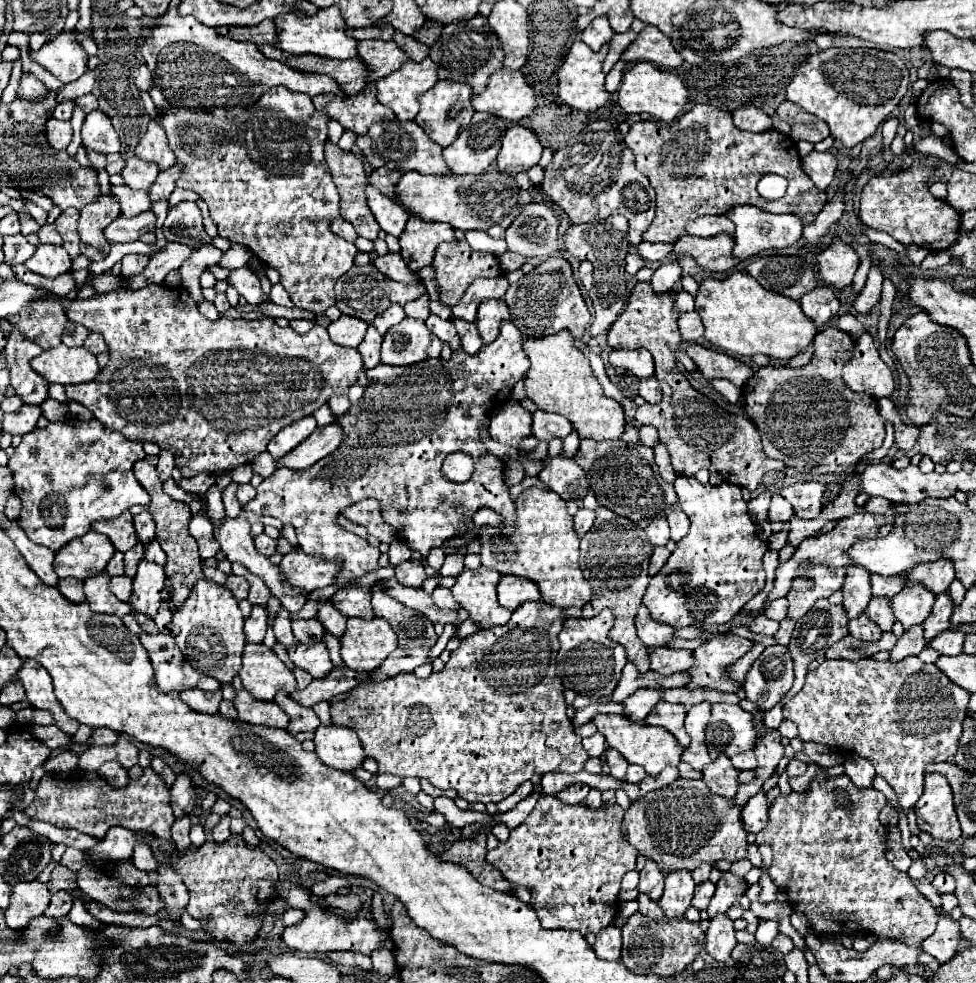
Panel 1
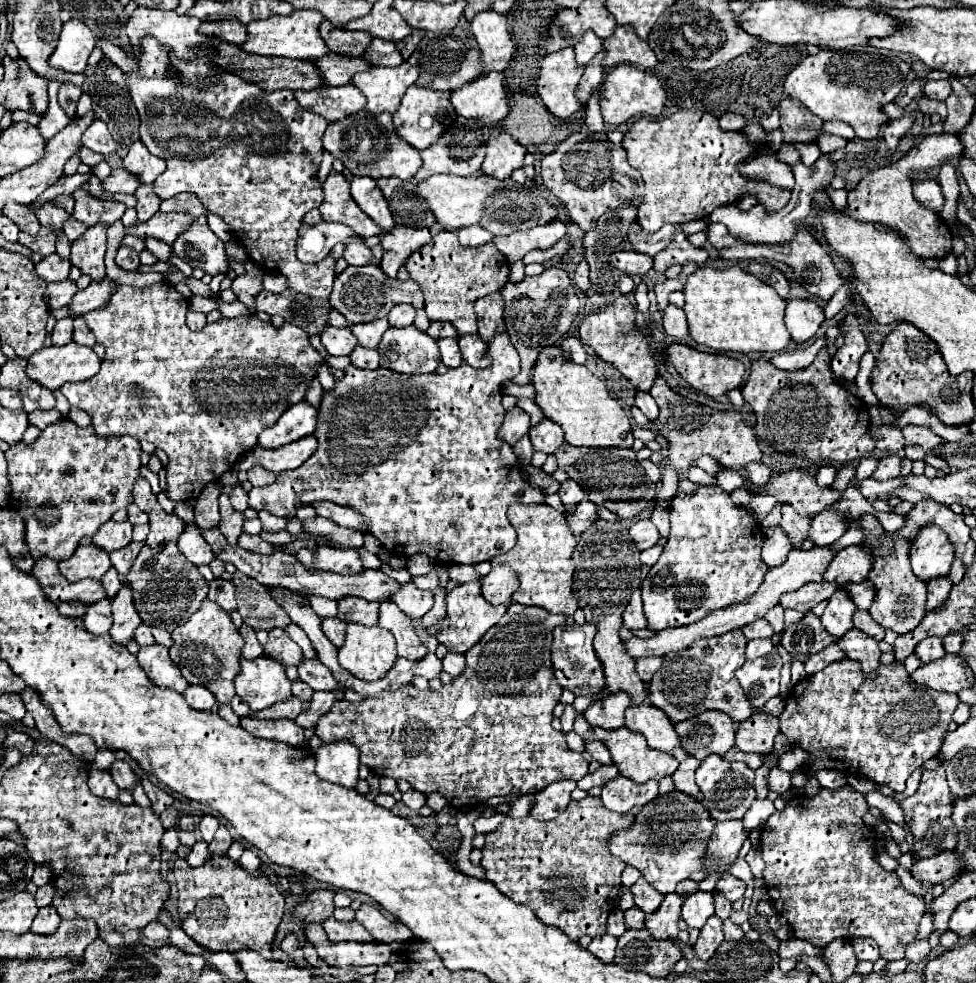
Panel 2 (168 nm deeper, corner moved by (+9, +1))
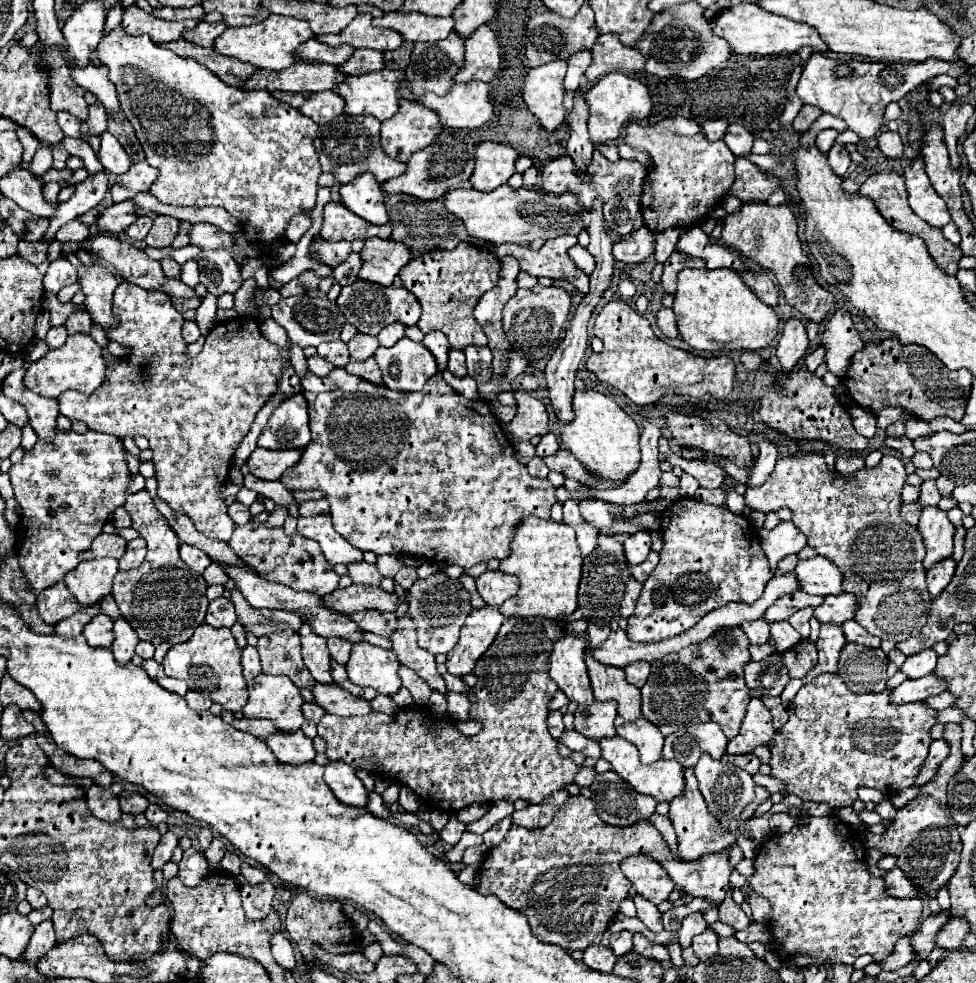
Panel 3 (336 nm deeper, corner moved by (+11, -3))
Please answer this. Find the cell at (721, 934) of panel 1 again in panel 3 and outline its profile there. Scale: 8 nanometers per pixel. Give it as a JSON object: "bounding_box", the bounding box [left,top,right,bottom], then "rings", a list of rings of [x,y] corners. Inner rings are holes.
{"bounding_box":[691,930,719,960],"rings":[[[705,930],[703,934],[695,936],[691,948],[695,950],[695,954],[697,954],[699,960],[707,960],[707,958],[711,958],[711,956],[717,952],[717,940],[719,940],[719,938],[717,938],[715,932]]]}

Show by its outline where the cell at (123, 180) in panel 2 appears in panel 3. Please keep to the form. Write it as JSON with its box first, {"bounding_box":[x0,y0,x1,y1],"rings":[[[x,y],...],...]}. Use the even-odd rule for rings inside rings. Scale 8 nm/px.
{"bounding_box":[41,172,109,242],"rings":[[[99,172],[95,176],[87,176],[83,182],[75,184],[75,194],[67,202],[61,202],[55,208],[55,216],[51,216],[49,228],[41,240],[53,242],[57,230],[63,224],[67,224],[67,222],[83,216],[87,210],[95,208],[103,200],[107,190],[109,190],[109,186],[107,186],[107,174],[105,172]]]}

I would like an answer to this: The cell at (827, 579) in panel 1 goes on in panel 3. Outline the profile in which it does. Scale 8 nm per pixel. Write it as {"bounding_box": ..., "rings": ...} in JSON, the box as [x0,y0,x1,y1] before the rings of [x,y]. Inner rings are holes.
{"bounding_box":[763,590,823,622],"rings":[[[797,590],[793,594],[787,594],[787,596],[781,596],[779,600],[775,600],[775,604],[767,608],[763,620],[781,622],[781,620],[787,620],[791,614],[795,614],[801,608],[819,606],[819,604],[823,604],[823,596],[811,596],[811,594]]]}

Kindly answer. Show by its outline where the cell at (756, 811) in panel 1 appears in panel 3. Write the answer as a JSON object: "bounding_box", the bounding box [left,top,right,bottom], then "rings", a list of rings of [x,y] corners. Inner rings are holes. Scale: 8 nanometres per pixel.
{"bounding_box":[477,794,731,952],"rings":[[[581,794],[569,796],[545,828],[527,830],[513,824],[503,842],[491,848],[483,860],[477,890],[495,894],[505,906],[525,914],[531,932],[541,942],[555,944],[565,952],[585,950],[601,942],[603,932],[619,912],[621,900],[629,896],[629,880],[619,864],[633,854],[649,854],[659,860],[675,886],[685,894],[705,898],[713,906],[723,902],[731,874],[727,852],[707,854],[693,864],[683,864],[649,820],[627,828],[607,826],[597,816],[595,802]]]}

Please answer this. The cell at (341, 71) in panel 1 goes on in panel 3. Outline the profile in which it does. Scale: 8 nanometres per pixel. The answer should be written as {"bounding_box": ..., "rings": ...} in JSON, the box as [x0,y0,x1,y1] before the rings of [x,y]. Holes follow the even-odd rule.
{"bounding_box":[163,40,257,86],"rings":[[[175,40],[175,42],[167,42],[163,44],[163,48],[169,48],[173,50],[175,54],[183,56],[183,58],[193,58],[197,60],[199,64],[207,66],[211,72],[215,72],[215,76],[219,76],[225,84],[231,84],[231,86],[241,86],[247,82],[247,78],[257,72],[255,66],[251,64],[243,64],[235,58],[223,56],[223,54],[217,54],[212,49],[201,48],[197,44],[191,44],[187,40]]]}

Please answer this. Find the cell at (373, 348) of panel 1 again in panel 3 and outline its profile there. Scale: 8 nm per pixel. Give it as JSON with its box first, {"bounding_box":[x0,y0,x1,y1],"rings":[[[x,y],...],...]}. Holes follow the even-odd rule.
{"bounding_box":[345,358,383,384],"rings":[[[367,358],[365,362],[349,362],[345,366],[345,370],[359,376],[359,378],[363,378],[363,380],[367,380],[367,382],[371,382],[371,384],[383,384],[381,372],[379,372],[379,366],[377,366],[375,358]]]}

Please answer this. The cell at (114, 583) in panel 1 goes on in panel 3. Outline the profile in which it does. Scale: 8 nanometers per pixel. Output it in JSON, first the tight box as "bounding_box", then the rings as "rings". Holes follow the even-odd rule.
{"bounding_box":[37,582,101,626],"rings":[[[57,582],[55,586],[51,586],[39,594],[37,612],[45,624],[55,626],[59,620],[63,620],[75,612],[87,612],[91,616],[97,616],[101,610],[99,610],[99,604],[95,604],[93,608],[81,608],[75,602],[75,598],[71,596],[71,592],[67,590],[67,586],[63,582]]]}

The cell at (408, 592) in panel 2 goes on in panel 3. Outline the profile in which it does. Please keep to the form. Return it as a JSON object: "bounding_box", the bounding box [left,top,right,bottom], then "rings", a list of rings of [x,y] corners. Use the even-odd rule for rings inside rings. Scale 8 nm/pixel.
{"bounding_box":[323,584,399,614],"rings":[[[351,584],[349,588],[337,588],[335,592],[323,596],[323,604],[327,608],[335,608],[335,612],[343,614],[353,614],[359,610],[375,608],[375,610],[385,610],[385,612],[395,612],[399,604],[397,594],[387,594],[379,586],[359,586]]]}

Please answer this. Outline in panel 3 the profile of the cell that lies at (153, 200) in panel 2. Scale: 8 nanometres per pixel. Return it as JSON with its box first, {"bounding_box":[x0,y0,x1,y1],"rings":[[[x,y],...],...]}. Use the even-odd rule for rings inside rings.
{"bounding_box":[125,216,153,240],"rings":[[[139,216],[139,220],[137,220],[135,224],[131,224],[131,226],[125,230],[125,234],[127,234],[129,238],[133,238],[133,240],[145,240],[145,236],[147,236],[151,224],[153,224],[153,218]]]}

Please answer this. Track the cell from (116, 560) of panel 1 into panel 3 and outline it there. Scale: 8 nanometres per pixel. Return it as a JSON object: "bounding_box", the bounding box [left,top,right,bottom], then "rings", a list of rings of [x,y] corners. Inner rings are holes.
{"bounding_box":[101,596,121,620],"rings":[[[107,596],[107,598],[101,602],[101,612],[103,612],[103,614],[107,614],[111,620],[117,620],[117,618],[121,616],[119,606],[115,604],[115,600],[113,600],[111,596]]]}

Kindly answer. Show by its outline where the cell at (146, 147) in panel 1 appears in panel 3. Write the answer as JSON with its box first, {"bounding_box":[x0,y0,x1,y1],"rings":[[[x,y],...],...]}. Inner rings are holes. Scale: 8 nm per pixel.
{"bounding_box":[111,162,159,204],"rings":[[[147,162],[133,164],[125,174],[117,176],[111,186],[113,204],[125,202],[139,192],[149,192],[149,188],[157,176],[159,176],[159,172],[153,166],[149,166]]]}

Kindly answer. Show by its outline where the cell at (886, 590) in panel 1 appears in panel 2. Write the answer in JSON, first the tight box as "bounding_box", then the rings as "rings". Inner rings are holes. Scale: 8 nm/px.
{"bounding_box":[845,580,875,610],"rings":[[[869,580],[861,582],[861,584],[845,584],[845,590],[849,592],[849,596],[855,600],[859,610],[869,610],[873,600],[875,600],[875,588],[873,584],[869,584]]]}

